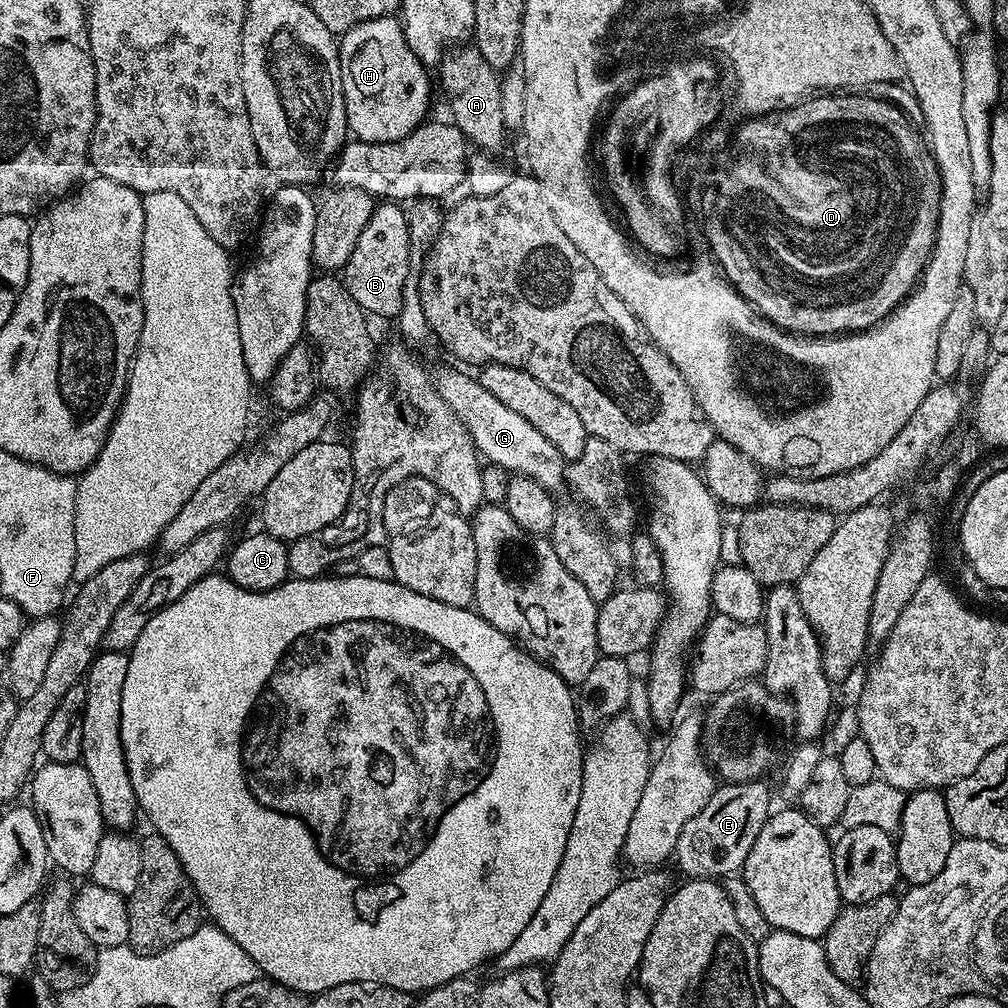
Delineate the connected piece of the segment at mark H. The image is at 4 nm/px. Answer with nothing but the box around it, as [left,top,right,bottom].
[338,16,432,143]

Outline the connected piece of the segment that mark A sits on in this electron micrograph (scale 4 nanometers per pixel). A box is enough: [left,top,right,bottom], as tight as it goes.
[440,46,506,154]

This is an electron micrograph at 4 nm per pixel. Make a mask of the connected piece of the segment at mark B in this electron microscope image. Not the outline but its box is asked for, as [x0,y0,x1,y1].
[342,202,413,318]

